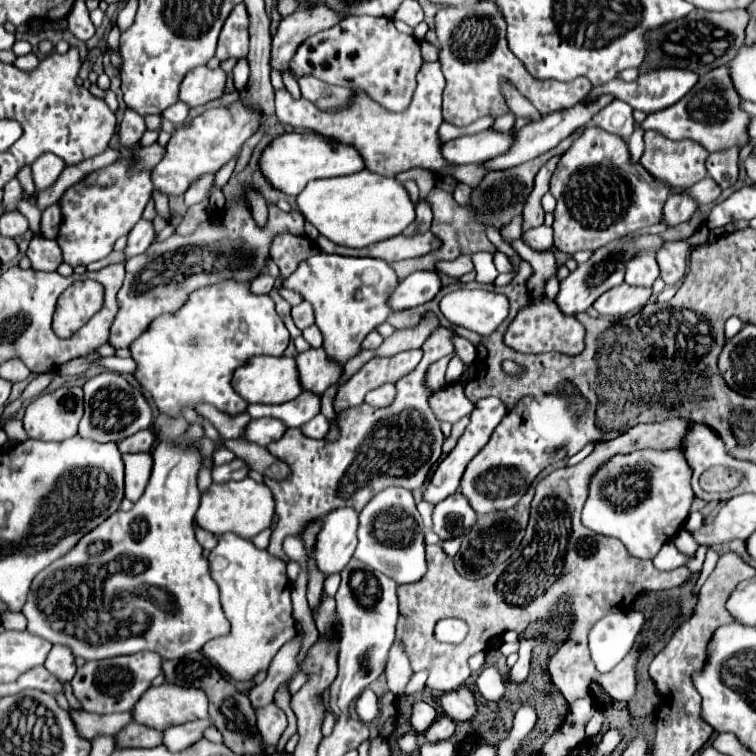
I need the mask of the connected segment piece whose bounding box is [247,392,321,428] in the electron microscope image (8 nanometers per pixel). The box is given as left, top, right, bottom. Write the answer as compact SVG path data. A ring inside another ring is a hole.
M303 392L295 400L277 404L277 406L273 404L249 404L247 406L247 414L251 418L261 418L261 416L279 418L289 428L299 428L301 424L315 418L319 412L321 412L321 396L313 392Z

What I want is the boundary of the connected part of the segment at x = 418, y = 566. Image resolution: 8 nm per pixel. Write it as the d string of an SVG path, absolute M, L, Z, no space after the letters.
M389 488L377 494L359 514L359 544L355 558L377 572L383 572L397 584L417 582L425 574L425 538L423 520L417 512L413 494L401 488Z

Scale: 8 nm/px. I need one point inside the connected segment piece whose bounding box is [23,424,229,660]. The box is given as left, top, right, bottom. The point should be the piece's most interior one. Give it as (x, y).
(73, 602)

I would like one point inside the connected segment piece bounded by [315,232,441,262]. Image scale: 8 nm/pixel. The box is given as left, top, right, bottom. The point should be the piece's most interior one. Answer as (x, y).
(399, 247)

